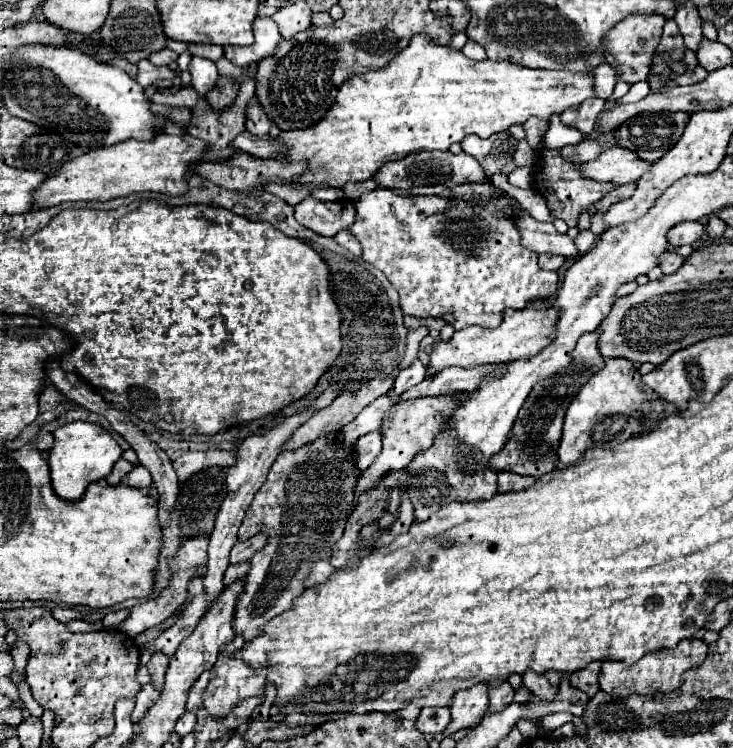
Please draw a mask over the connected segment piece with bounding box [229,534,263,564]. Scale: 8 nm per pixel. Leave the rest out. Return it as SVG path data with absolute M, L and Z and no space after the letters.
M255 534L247 542L237 542L229 554L231 564L247 562L247 558L251 558L251 554L255 554L255 550L259 550L259 546L263 546L263 534Z

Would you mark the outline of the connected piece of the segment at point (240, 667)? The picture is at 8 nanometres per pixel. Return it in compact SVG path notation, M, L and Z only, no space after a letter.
M221 652L215 666L211 668L211 680L203 694L205 708L211 716L225 716L243 698L263 694L265 678L267 666L257 670L243 660Z

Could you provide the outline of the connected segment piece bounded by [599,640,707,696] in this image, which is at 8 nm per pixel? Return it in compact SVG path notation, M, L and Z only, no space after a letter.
M683 640L677 648L661 648L655 652L645 654L637 664L625 666L625 662L619 660L605 660L601 674L599 674L599 686L607 694L617 694L617 696L627 696L627 694L651 694L655 690L661 692L671 692L679 688L681 674L703 662L707 654L707 644L703 640Z

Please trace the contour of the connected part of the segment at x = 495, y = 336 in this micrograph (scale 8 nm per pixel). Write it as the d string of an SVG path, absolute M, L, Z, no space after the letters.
M539 302L539 306L527 306L527 310L505 310L503 324L499 328L483 328L483 326L467 326L457 330L451 340L437 340L431 346L429 354L429 370L433 374L459 366L459 368L475 368L485 364L505 364L511 360L525 360L531 354L539 352L543 346L543 338L551 334L551 322L555 322L555 310L549 304Z

